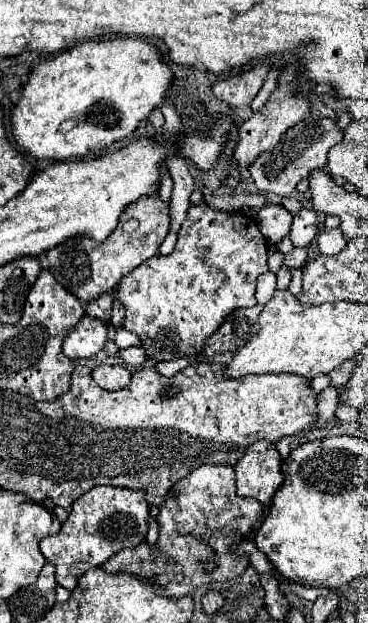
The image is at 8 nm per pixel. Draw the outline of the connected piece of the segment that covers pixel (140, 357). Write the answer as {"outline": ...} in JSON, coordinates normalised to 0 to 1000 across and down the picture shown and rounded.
{"outline":[[[342,557],[321,563],[321,573],[348,586],[348,589],[380,589],[402,573],[386,567],[386,557]]]}

